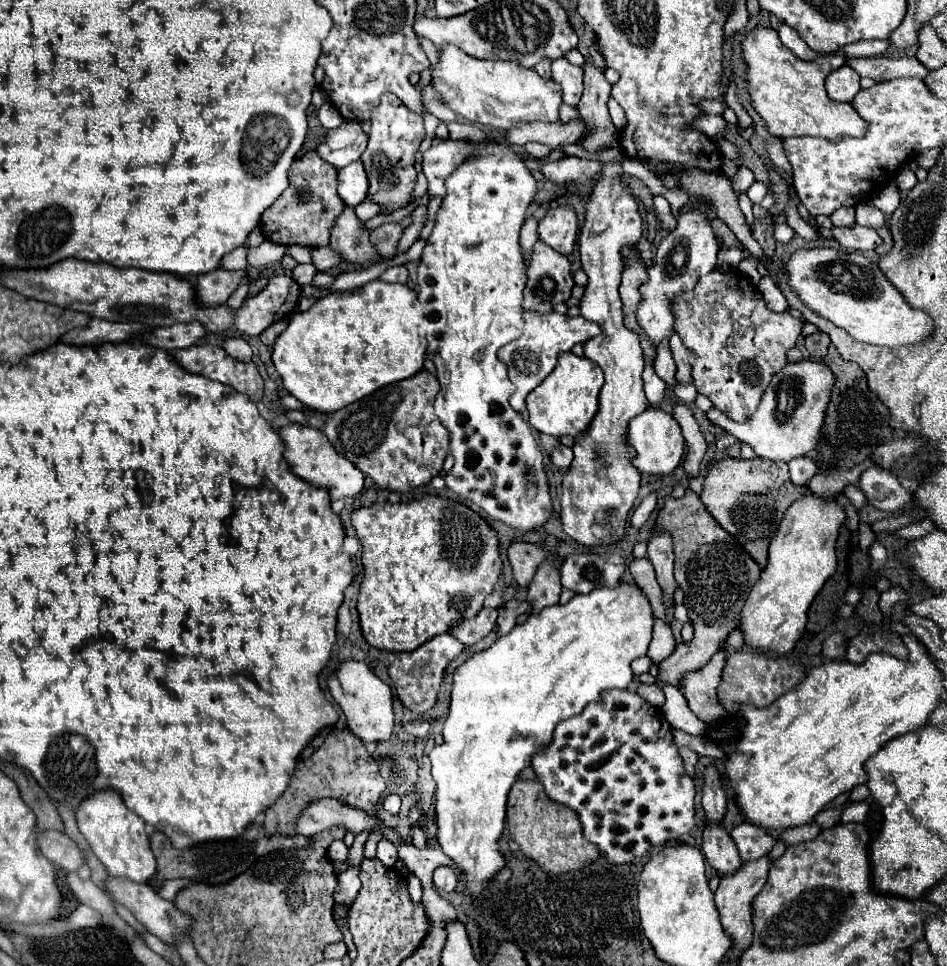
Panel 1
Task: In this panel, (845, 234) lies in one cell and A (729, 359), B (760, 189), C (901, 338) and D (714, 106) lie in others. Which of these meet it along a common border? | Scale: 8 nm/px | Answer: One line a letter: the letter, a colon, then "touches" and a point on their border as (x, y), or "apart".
A: apart
B: apart
C: touches (853, 250)
D: apart

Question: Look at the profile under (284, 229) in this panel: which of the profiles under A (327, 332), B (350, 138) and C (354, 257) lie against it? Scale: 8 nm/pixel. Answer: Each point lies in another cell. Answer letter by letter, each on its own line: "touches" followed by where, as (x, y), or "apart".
A: apart
B: touches (325, 160)
C: touches (332, 225)

